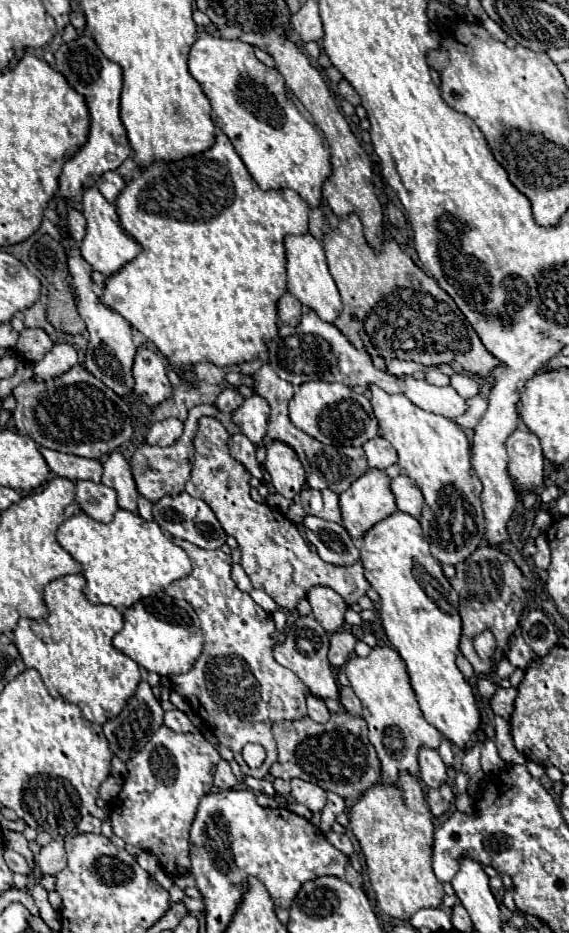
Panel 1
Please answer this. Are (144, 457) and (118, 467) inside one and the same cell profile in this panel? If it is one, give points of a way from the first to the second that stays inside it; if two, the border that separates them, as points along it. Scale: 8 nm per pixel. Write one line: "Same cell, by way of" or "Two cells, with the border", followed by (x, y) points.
Two cells, with the border (129, 457), (131, 471), (133, 477), (135, 478), (137, 491), (140, 493), (140, 495)

